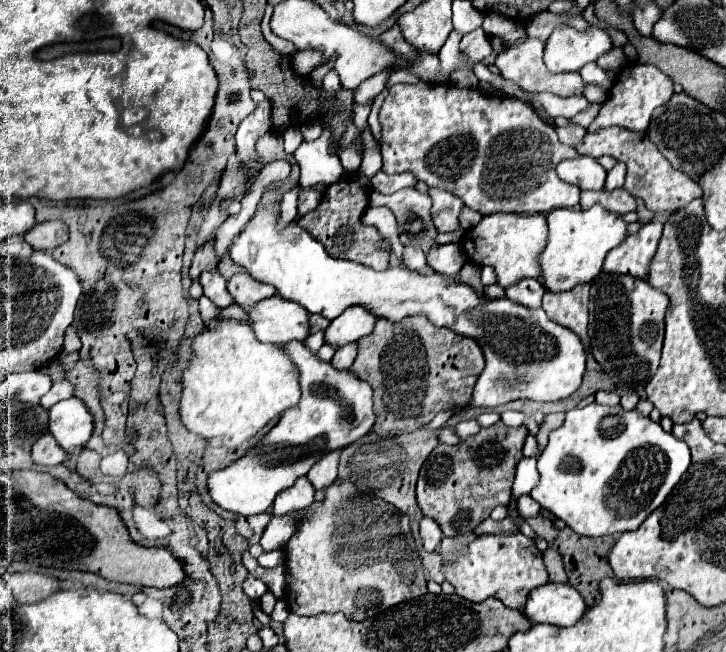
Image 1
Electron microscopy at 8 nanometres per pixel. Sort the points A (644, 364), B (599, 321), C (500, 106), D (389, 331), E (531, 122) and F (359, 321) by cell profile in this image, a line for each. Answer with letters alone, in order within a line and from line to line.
A B
C E
D
F

